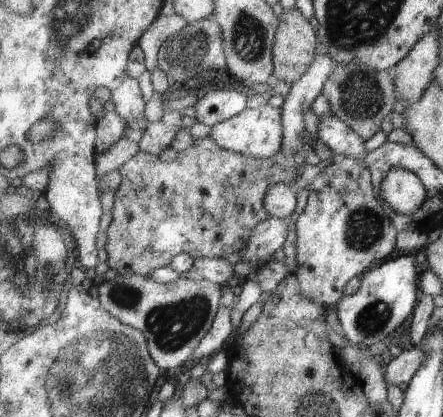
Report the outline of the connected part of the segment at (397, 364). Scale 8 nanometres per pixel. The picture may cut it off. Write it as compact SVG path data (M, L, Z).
M421 346L401 352L385 367L384 377L389 384L395 386L401 385L401 383L409 384L423 366L425 359Z

